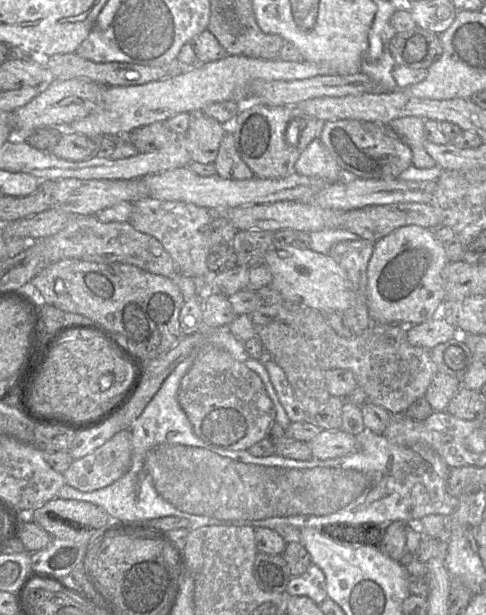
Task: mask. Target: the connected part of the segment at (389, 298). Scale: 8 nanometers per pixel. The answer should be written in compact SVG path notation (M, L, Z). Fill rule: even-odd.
M406 225L377 240L367 267L368 307L374 324L414 326L439 315L446 293L443 270L448 263L444 248L428 228Z

